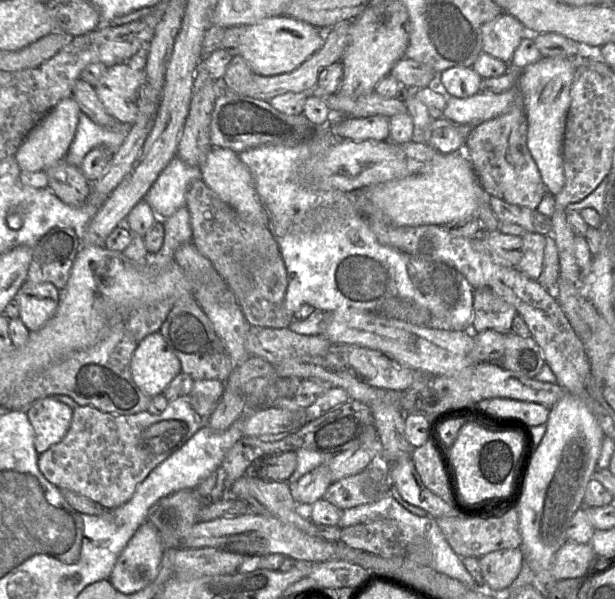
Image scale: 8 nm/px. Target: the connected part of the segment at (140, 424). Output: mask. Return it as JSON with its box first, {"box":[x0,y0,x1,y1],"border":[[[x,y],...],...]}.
{"box":[38,393,217,510],"border":[[[191,393],[180,396],[168,402],[167,407],[157,415],[149,413],[147,410],[132,415],[115,415],[102,412],[91,406],[78,406],[73,409],[73,417],[70,428],[65,437],[57,444],[53,445],[38,456],[38,467],[44,477],[60,489],[68,489],[79,495],[87,497],[96,503],[99,503],[106,510],[113,510],[125,504],[133,495],[137,486],[147,477],[147,475],[162,461],[169,457],[173,452],[185,444],[204,424],[216,409],[217,404],[213,401],[207,401],[204,397],[194,397]]]}

